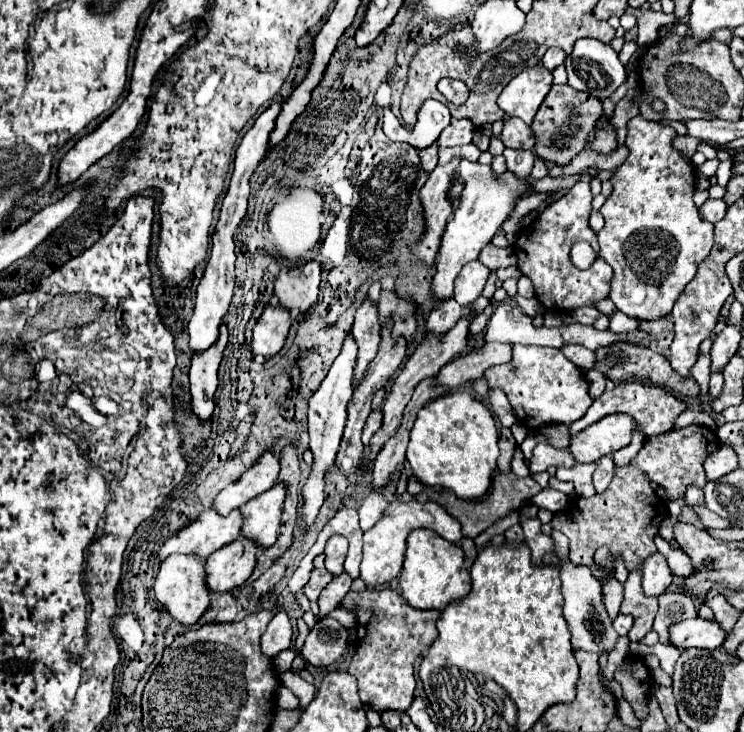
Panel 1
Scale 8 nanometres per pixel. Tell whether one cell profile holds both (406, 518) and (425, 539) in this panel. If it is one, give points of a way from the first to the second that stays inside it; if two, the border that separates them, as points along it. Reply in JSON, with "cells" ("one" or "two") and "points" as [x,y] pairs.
{"cells":"two","points":[[398,579],[405,557],[406,541],[413,530],[428,528],[440,534],[445,540],[459,544]]}

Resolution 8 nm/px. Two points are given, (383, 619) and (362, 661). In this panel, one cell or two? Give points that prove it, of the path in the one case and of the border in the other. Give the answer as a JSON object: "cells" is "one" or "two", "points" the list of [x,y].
{"cells":"one","points":[[375,640]]}

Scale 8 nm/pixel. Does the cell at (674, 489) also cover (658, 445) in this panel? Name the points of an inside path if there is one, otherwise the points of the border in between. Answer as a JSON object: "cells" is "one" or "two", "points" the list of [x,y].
{"cells":"one","points":[[667,455]]}

